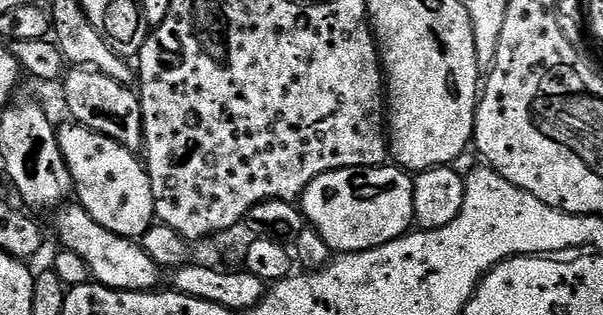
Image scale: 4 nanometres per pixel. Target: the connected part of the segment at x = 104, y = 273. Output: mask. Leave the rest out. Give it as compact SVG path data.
M71 203L60 207L54 213L55 232L59 235L63 248L73 250L73 254L85 258L85 264L89 266L94 283L122 292L154 292L160 287L159 264L153 262L149 254L145 254L139 240L130 240L121 234L113 234L113 230L105 230L105 226L93 222L93 214L86 212L82 204Z

